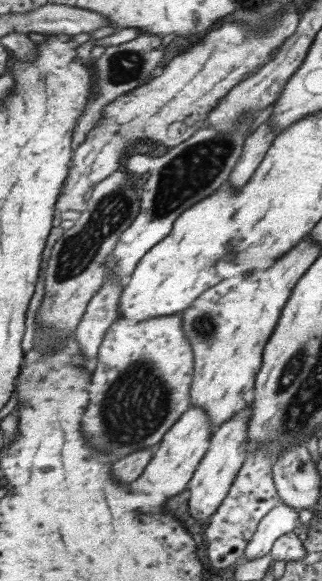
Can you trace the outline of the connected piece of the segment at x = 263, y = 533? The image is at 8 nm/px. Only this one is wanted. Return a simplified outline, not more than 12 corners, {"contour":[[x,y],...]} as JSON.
{"contour":[[282,502],[262,519],[242,558],[269,555],[283,534],[303,527]]}

